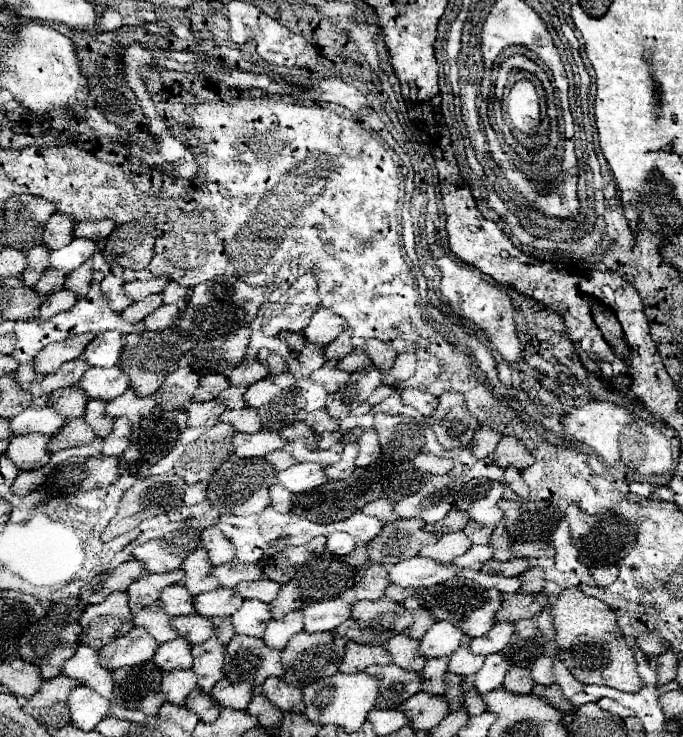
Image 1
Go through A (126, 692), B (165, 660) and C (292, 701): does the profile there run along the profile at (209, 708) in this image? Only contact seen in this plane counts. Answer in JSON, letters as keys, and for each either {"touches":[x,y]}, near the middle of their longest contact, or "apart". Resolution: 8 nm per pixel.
{"A":"apart","B":"apart","C":"apart"}

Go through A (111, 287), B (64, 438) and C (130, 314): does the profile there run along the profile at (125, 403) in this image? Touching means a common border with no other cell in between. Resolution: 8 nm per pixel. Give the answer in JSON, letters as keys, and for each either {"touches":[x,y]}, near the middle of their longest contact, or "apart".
{"A":"apart","B":"apart","C":"apart"}

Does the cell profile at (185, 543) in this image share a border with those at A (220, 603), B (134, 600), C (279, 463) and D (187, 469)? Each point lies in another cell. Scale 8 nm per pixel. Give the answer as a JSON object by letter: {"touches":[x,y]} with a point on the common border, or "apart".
{"A":"apart","B":{"touches":[162,572]},"C":"apart","D":"apart"}

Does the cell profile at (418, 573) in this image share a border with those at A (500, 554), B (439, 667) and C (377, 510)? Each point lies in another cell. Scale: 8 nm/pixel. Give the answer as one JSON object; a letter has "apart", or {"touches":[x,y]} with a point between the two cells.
{"A":"apart","B":"apart","C":"apart"}

